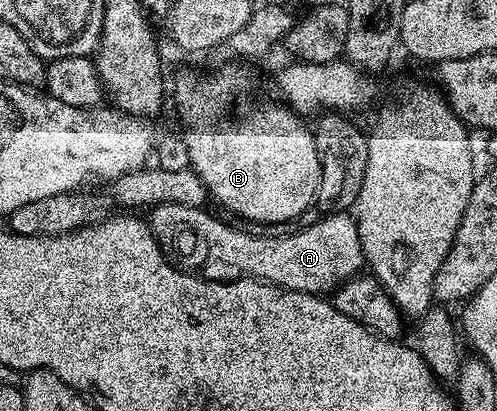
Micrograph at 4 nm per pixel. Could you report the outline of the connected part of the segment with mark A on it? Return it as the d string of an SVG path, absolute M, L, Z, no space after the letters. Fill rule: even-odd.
M158 203L148 213L149 230L156 237L165 258L186 273L204 273L208 278L223 280L234 277L259 279L263 283L272 283L275 287L286 287L289 291L324 296L349 282L363 267L357 221L349 213L326 214L321 217L325 219L295 232L294 235L252 235L249 231L236 231L231 224L216 219L205 207Z

